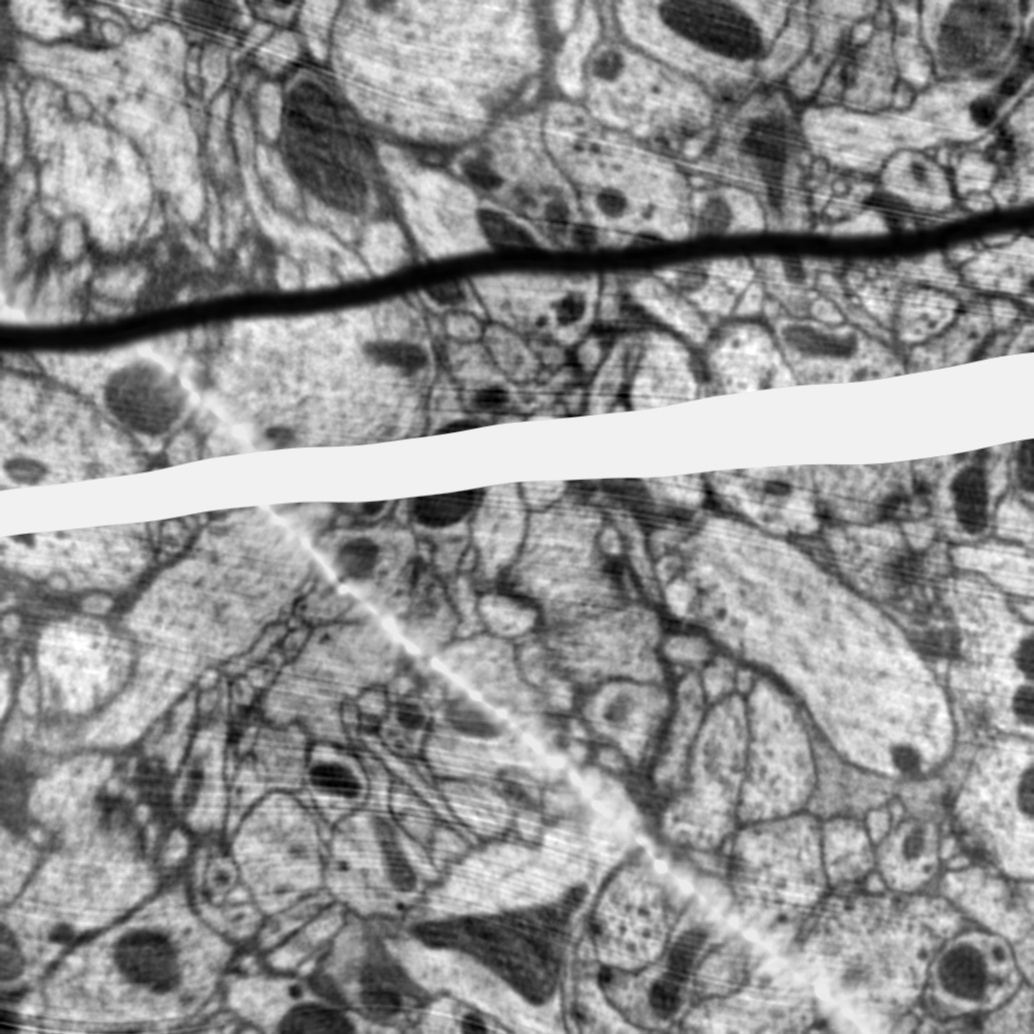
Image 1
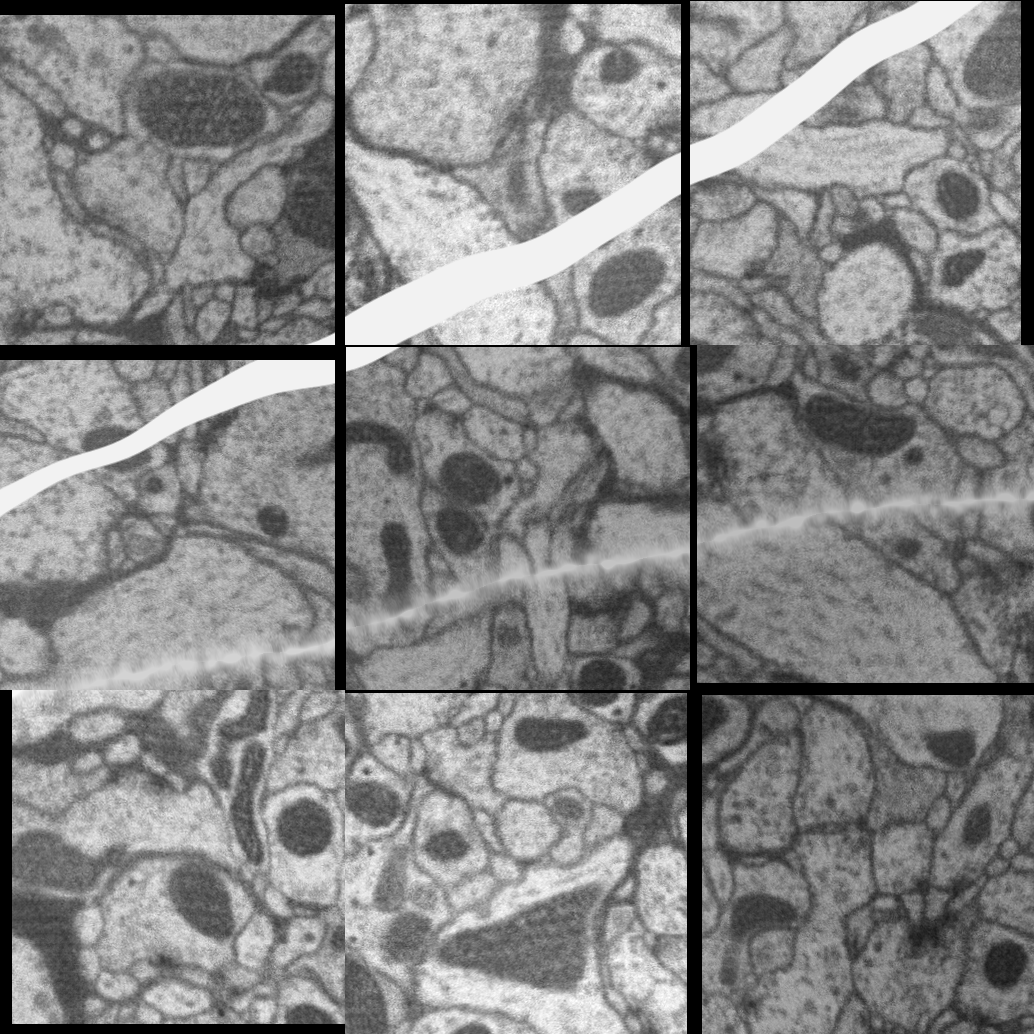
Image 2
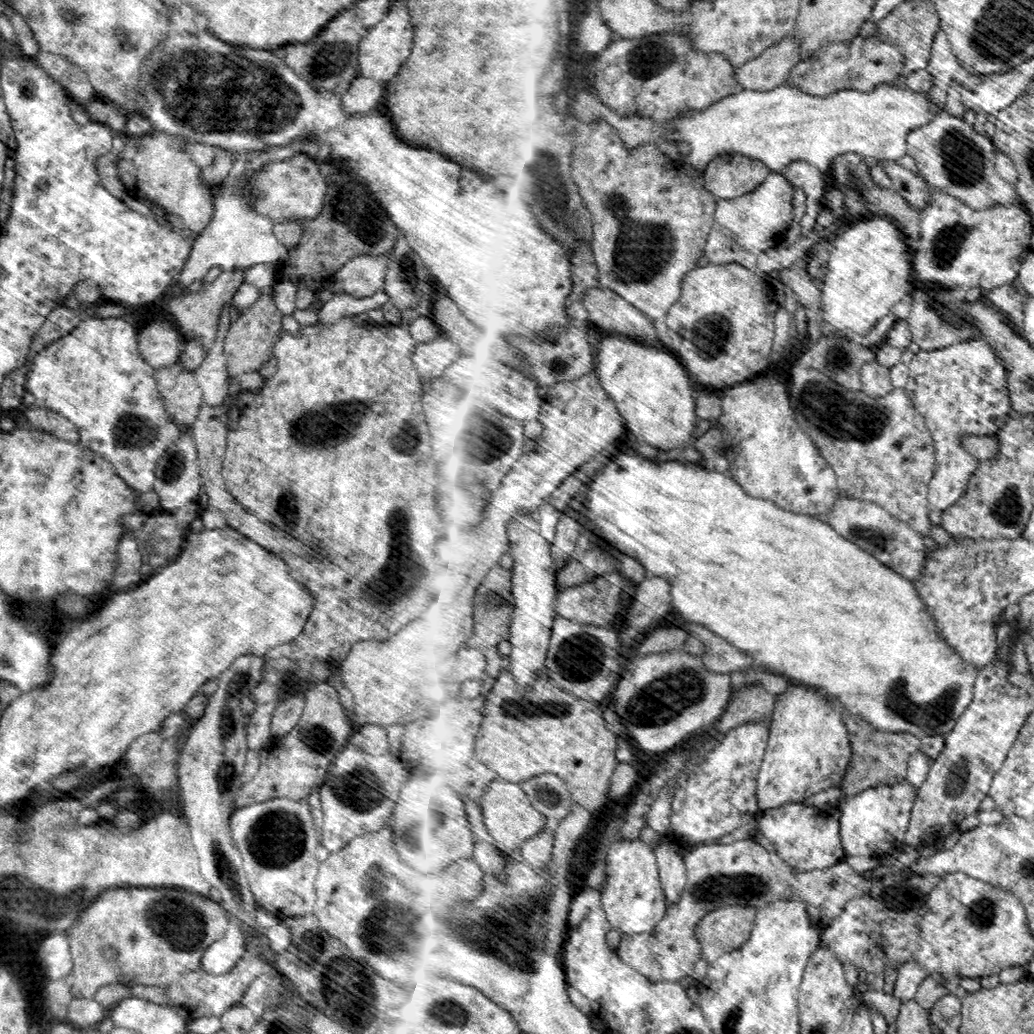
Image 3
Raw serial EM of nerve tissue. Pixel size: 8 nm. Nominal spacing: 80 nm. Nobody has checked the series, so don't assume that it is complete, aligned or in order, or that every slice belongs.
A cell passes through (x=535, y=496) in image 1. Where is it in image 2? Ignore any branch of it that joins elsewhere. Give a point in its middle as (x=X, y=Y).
(x=539, y=542)

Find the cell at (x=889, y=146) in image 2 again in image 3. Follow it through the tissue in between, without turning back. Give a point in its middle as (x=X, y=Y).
(x=778, y=126)

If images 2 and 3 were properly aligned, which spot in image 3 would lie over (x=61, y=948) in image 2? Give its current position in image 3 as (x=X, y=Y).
(x=29, y=976)

